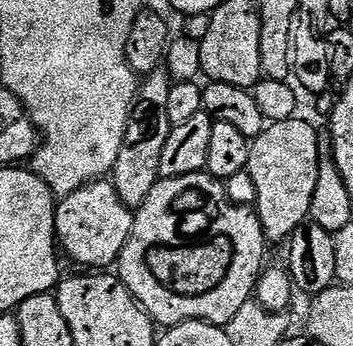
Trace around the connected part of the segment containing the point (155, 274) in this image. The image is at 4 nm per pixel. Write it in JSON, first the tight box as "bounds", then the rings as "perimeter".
{"bounds":[119,171,267,326],"perimeter":[[[206,171],[183,174],[182,176],[167,176],[157,181],[155,190],[151,190],[151,194],[147,194],[147,202],[143,202],[143,206],[136,209],[133,229],[119,257],[119,269],[121,268],[119,279],[127,285],[129,292],[135,297],[138,304],[152,318],[154,325],[172,326],[174,324],[186,324],[189,320],[203,320],[207,324],[226,326],[235,317],[235,314],[239,313],[244,304],[251,300],[255,289],[258,287],[262,271],[267,264],[265,247],[267,247],[265,228],[261,225],[261,220],[257,217],[256,211],[252,207],[245,207],[229,200],[226,185],[222,181],[216,180]]]}

